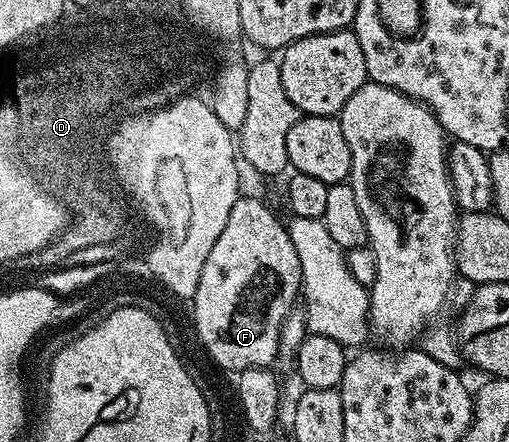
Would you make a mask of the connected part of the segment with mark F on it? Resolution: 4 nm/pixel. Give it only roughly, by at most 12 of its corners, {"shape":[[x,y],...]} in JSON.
{"shape":[[241,195],[193,298],[223,369],[274,366],[302,287],[287,225]]}

